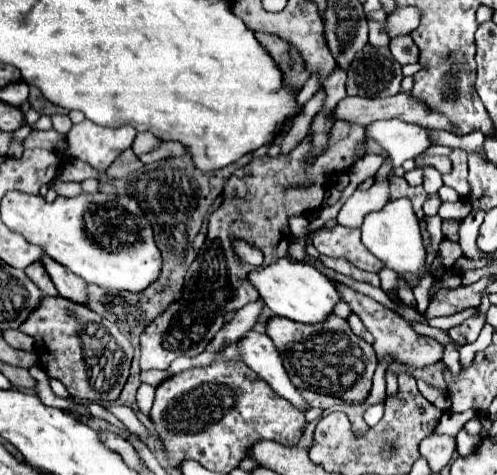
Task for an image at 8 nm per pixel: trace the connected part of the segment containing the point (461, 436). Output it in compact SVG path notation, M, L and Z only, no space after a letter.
M461 430L457 434L457 452L459 452L459 456L473 454L473 450L477 450L479 444L481 444L481 436L469 436L465 430Z

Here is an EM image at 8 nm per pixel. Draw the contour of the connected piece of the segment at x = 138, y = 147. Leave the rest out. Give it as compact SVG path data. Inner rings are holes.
M139 132L131 148L133 148L133 152L135 152L137 156L141 156L141 154L147 154L147 152L155 150L155 148L157 148L155 144L159 144L159 142L157 142L157 138L155 138L151 132Z

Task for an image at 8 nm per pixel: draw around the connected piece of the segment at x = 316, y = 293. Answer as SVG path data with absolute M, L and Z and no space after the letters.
M291 256L273 258L273 262L267 264L265 268L259 266L255 270L251 270L247 274L247 280L255 286L255 290L259 292L259 298L265 302L265 306L271 312L275 312L277 316L295 320L295 322L303 322L303 324L313 324L313 322L325 320L341 298L339 292L335 290L333 282L325 274L315 270L311 264L293 260Z

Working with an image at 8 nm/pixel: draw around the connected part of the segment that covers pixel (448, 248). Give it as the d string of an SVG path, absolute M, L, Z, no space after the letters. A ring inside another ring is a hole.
M443 240L443 242L441 242L441 250L439 250L439 254L441 254L441 260L443 260L445 268L451 268L453 262L455 262L463 252L461 252L461 248L459 248L457 242Z

